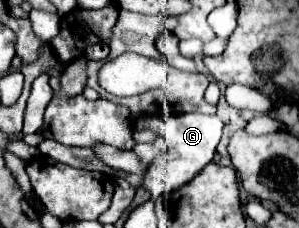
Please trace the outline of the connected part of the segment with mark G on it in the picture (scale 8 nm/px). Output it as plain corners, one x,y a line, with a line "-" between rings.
161,113
159,115
147,115
135,121
133,131
152,130
161,135
167,143
167,149
159,155
159,159
149,167
149,171
143,175
141,187
151,191
153,199
159,199
159,195
179,189
181,185
189,183
197,171
201,171
207,163
211,163
215,155
215,145
221,139
223,123
217,115
199,115
199,113

